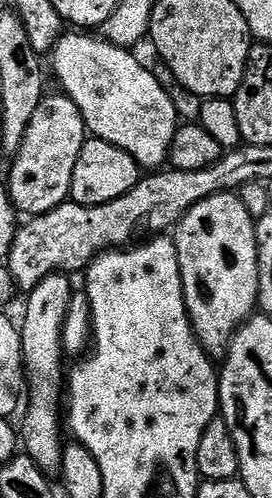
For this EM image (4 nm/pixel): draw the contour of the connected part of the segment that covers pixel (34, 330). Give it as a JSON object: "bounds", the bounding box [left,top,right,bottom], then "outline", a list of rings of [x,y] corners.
{"bounds":[21,273,73,472],"outline":[[[66,273],[51,274],[37,288],[33,288],[26,295],[27,311],[21,321],[21,333],[23,336],[23,364],[25,367],[25,410],[27,415],[21,422],[21,446],[26,457],[31,458],[44,472],[58,471],[63,464],[64,439],[59,439],[59,426],[61,430],[61,403],[65,398],[65,366],[63,370],[63,329],[65,328],[65,312],[69,312],[69,300],[73,293],[73,287]]]}

